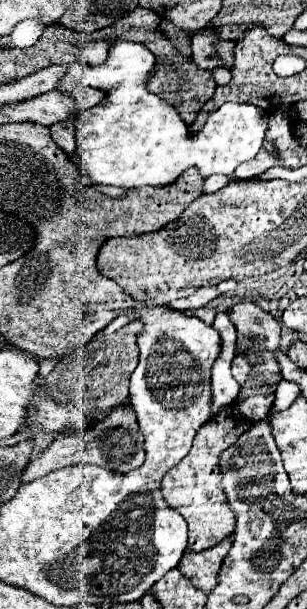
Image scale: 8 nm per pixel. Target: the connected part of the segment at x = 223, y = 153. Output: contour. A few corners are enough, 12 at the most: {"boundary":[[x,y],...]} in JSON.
{"boundary":[[119,40],[74,121],[93,184],[163,188],[231,176],[269,114],[225,102],[197,134],[145,90],[155,56]]}

